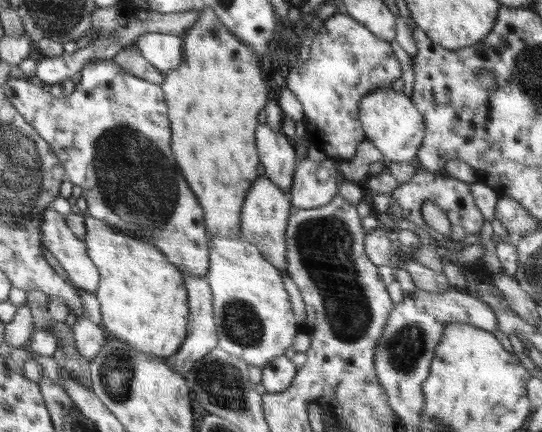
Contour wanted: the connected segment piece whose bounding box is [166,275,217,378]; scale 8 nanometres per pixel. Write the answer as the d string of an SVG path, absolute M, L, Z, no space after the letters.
M183 276L189 301L188 331L179 352L166 358L182 377L196 360L217 348L217 335L213 320L213 295L206 278Z

